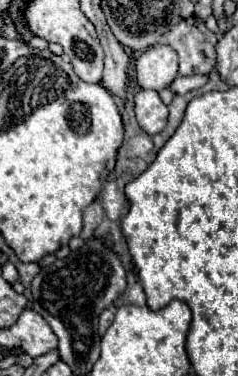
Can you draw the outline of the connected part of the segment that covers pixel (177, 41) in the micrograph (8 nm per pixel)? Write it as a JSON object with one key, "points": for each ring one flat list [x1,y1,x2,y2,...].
{"points":[[199,17,181,19,163,37,165,37,165,43,171,45,179,53,179,75,209,75,215,69,217,35,207,29,203,19]]}

